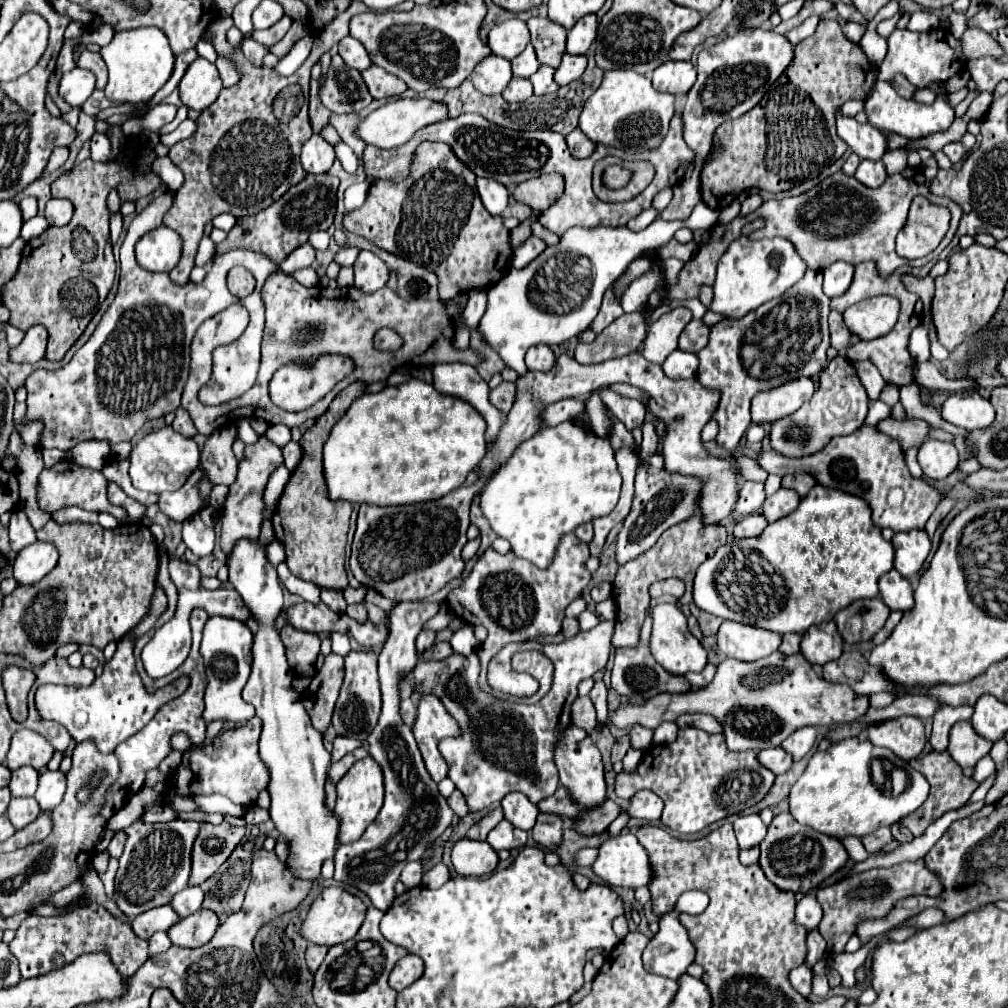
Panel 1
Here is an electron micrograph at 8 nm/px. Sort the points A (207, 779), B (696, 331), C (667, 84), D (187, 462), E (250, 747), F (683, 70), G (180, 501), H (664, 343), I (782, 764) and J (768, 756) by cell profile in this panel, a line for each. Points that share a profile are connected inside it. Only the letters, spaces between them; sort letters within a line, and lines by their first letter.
A E
B
C F
D
G
H
I J

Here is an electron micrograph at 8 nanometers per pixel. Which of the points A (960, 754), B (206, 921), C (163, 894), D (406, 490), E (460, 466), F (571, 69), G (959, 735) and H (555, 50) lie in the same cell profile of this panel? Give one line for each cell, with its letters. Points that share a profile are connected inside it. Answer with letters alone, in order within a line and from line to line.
A G
B
C
D E
F
H

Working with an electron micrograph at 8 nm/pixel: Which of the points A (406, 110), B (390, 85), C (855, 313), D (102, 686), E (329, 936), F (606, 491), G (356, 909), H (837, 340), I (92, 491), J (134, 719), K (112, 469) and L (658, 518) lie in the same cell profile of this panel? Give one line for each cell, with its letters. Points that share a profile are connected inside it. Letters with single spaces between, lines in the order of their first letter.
A
B
C
D J
E G
F
H
I
K
L

